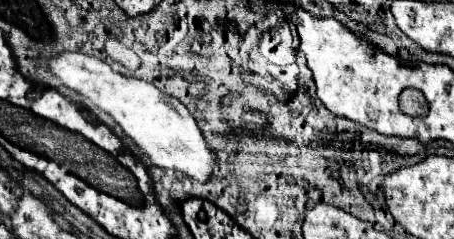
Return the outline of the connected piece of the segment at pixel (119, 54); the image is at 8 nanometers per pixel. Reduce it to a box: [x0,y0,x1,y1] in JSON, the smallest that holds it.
[105,39,141,71]

